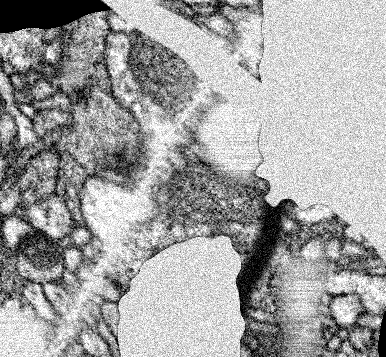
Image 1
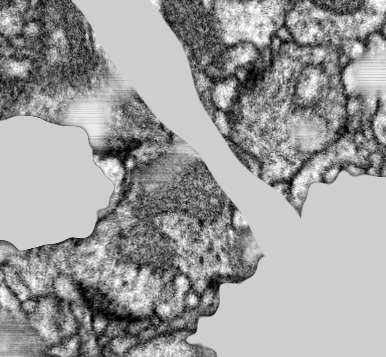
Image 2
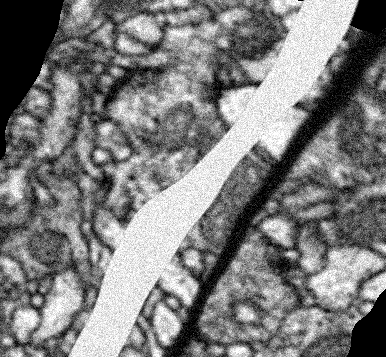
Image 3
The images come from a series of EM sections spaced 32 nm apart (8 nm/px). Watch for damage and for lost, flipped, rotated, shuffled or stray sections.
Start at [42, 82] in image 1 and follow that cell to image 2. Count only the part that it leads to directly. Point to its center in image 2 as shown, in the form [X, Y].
[12, 70]

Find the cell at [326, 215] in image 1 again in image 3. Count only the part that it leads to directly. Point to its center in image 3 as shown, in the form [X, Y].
[167, 325]

